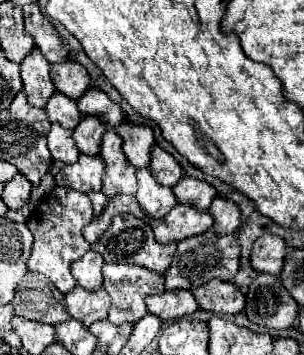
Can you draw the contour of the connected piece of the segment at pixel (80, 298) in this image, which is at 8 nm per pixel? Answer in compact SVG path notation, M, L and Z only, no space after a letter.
M76 286L72 292L66 294L64 304L66 304L66 310L72 318L82 320L82 324L90 326L92 322L108 316L110 296L104 288L84 290L82 286Z

